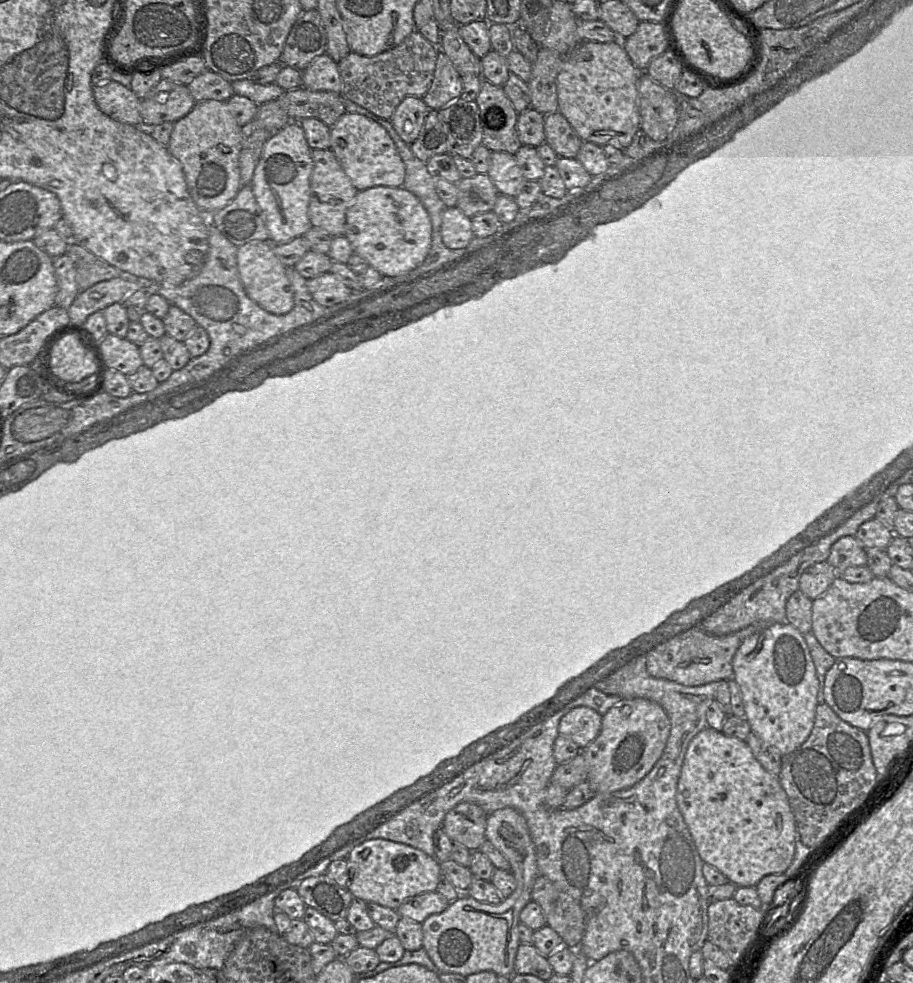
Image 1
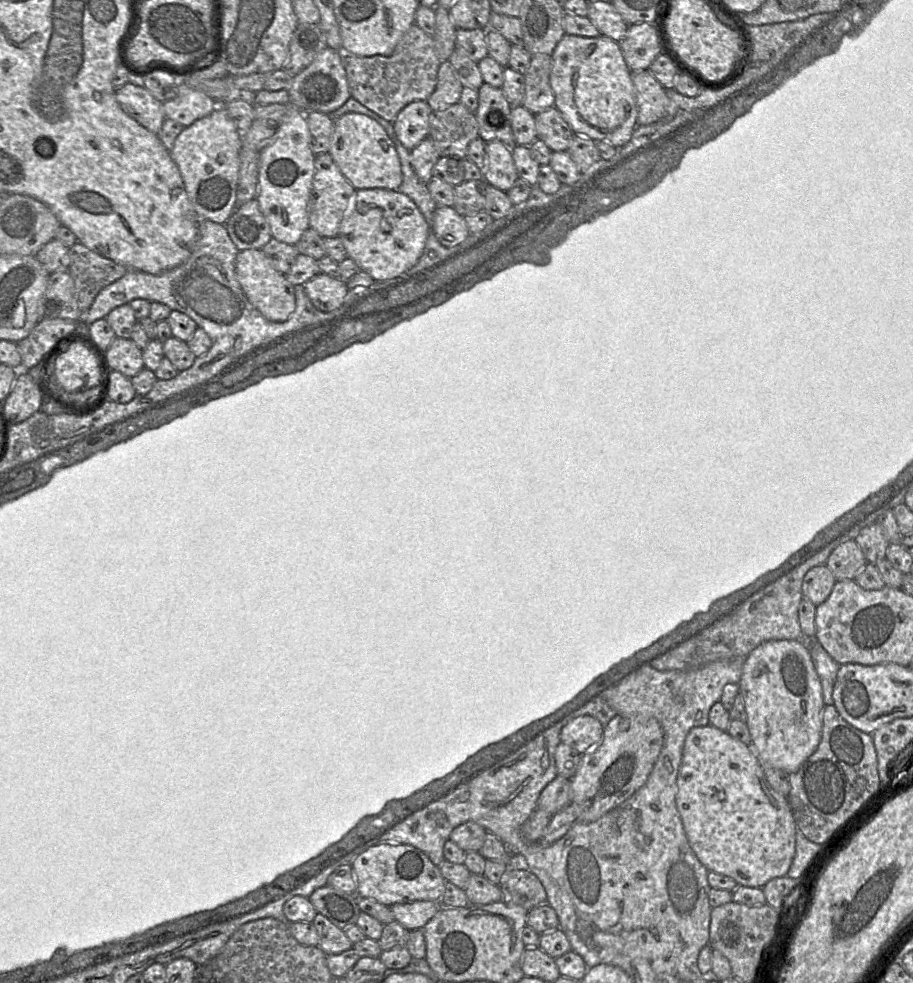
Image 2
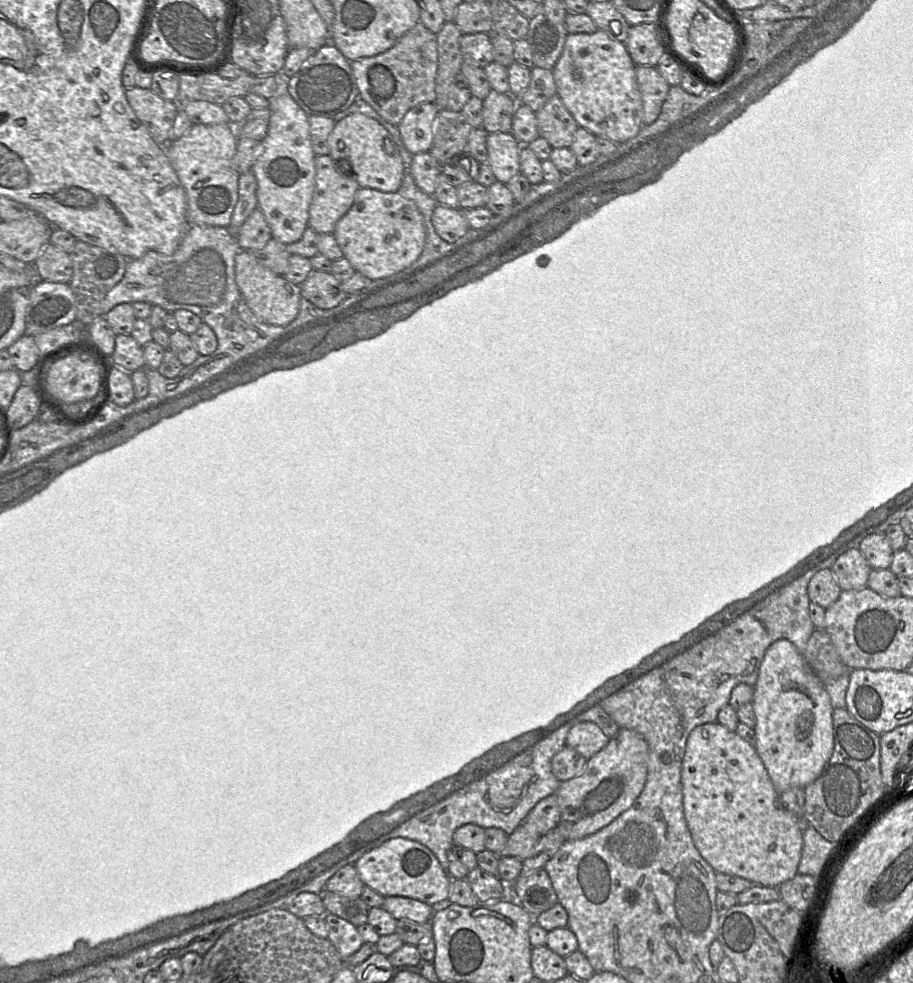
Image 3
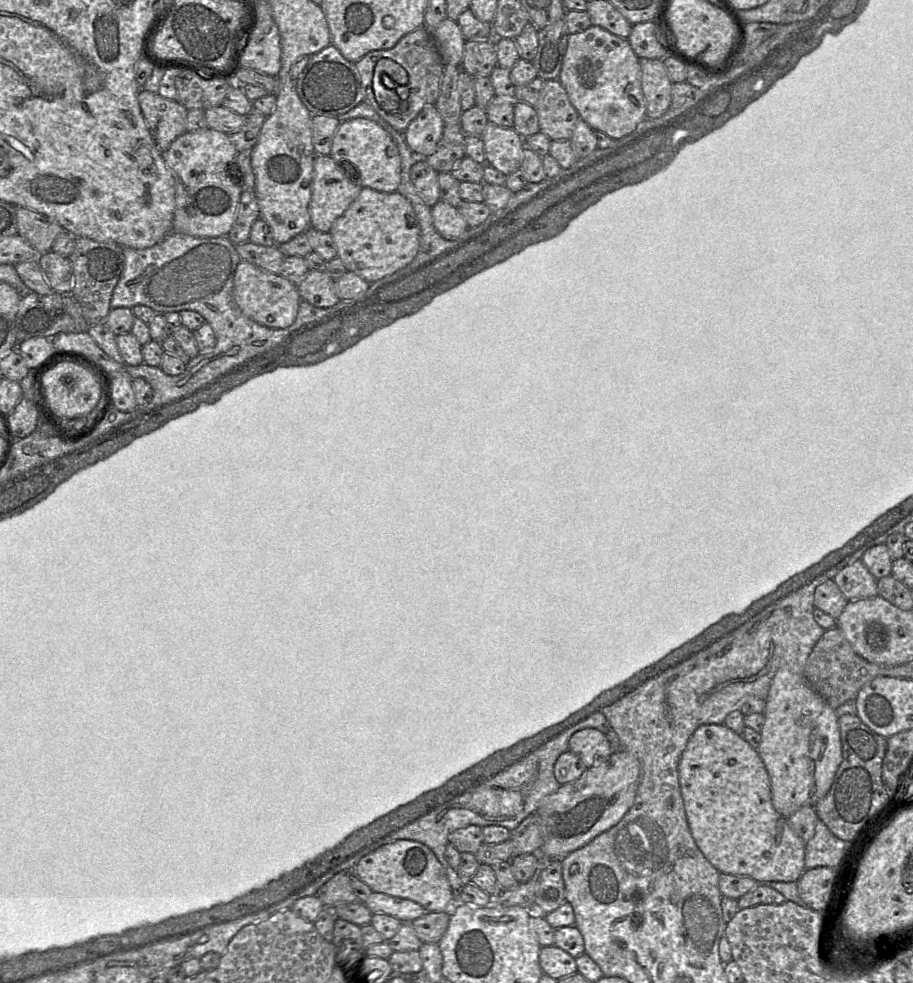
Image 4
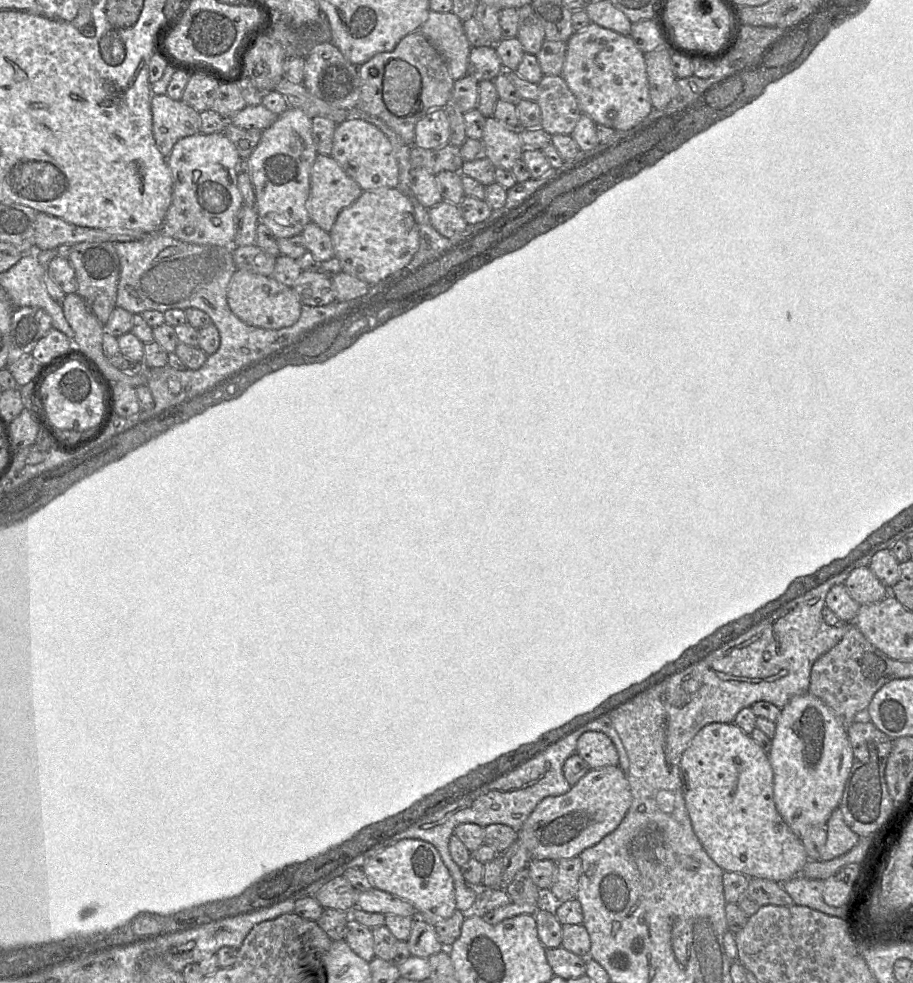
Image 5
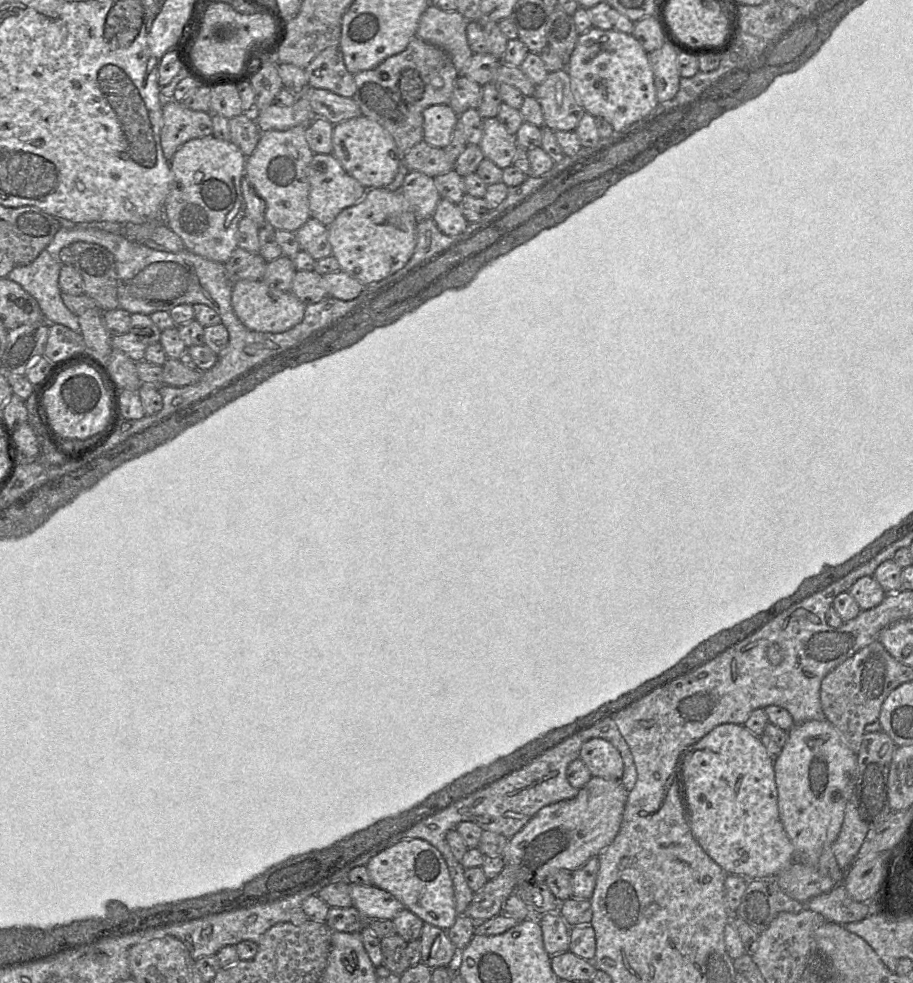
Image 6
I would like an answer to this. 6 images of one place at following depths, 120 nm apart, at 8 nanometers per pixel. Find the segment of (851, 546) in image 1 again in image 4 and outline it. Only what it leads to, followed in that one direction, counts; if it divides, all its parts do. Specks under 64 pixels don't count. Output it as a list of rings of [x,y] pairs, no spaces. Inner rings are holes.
[[[862,560],[845,566],[833,580],[848,601],[867,599],[878,595],[877,579],[869,572]]]

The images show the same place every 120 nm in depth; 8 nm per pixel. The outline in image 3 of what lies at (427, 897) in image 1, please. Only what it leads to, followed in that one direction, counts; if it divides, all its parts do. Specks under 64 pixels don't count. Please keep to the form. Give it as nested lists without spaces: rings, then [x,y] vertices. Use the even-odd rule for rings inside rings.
[[[384,897],[382,908],[396,921],[425,923],[431,920],[433,907],[406,897]]]

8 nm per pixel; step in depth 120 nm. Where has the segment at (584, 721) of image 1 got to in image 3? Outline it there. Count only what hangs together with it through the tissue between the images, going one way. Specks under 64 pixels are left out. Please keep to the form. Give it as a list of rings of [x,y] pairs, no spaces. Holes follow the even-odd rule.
[[[589,721],[574,725],[566,736],[566,746],[586,759],[600,752],[608,742],[609,738],[600,727]]]

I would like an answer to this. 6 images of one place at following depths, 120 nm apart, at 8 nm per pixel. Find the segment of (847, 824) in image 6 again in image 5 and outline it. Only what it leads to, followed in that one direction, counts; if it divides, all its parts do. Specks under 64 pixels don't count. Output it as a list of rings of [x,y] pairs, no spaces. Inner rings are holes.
[[[837,807],[826,822],[827,840],[819,861],[833,860],[852,849],[859,841],[859,835],[845,823]]]

